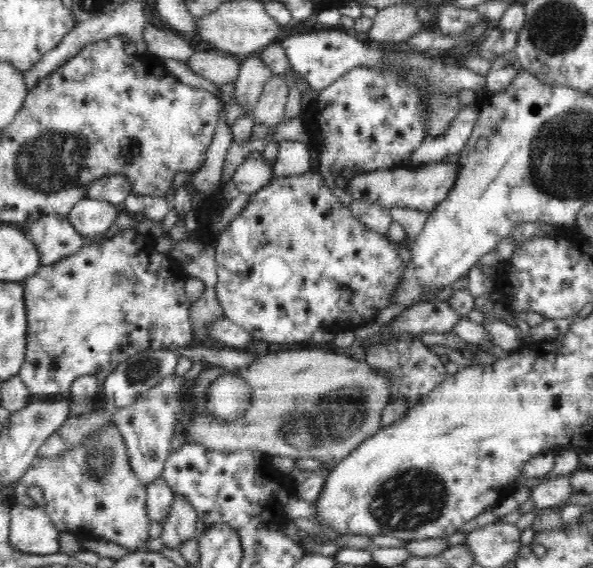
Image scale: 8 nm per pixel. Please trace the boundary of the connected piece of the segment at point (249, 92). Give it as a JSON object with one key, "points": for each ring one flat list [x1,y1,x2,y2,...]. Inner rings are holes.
{"points":[[253,52,253,54,249,54,247,58,241,59,240,72,238,78,235,80,236,85,234,88,235,99,237,99,237,103,243,107,243,112,241,112,241,116,239,117,251,115,252,110,255,108,255,103,259,100,263,92,265,82,274,76,271,68,263,62,261,53,262,52]]}

